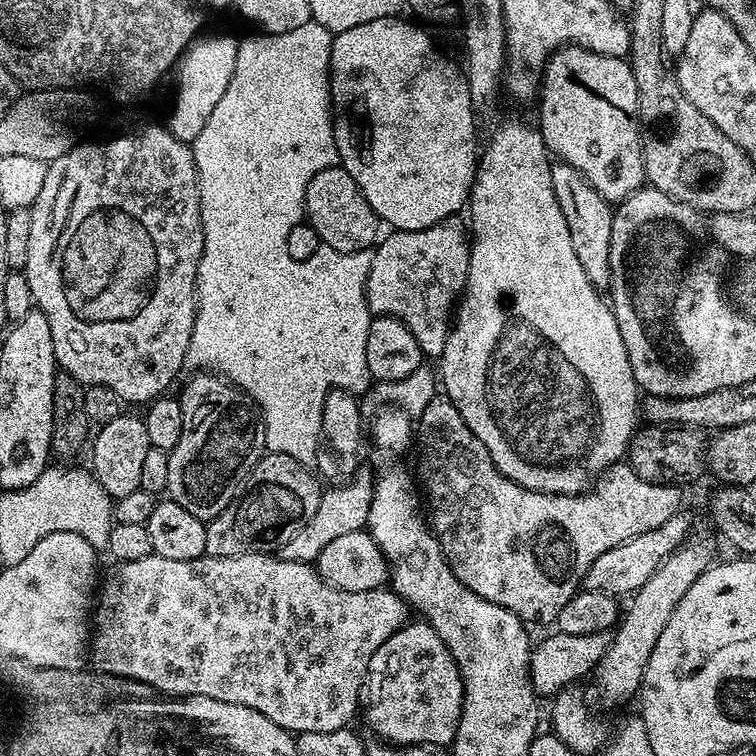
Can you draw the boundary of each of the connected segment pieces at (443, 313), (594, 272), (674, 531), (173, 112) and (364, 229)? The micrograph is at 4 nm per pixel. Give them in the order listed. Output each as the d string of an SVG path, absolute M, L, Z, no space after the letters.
M456 222L426 230L392 230L375 245L366 278L365 300L377 317L392 316L410 330L425 357L439 358L454 323L454 309L464 291L470 266L469 237Z
M553 163L552 181L558 206L562 206L566 227L570 230L570 242L574 246L574 254L578 254L578 262L582 262L582 270L586 270L590 282L596 289L607 289L612 279L608 269L608 259L610 258L613 205L603 200L598 192L568 164Z
M679 512L667 519L662 526L655 527L654 530L646 531L644 534L636 535L634 538L616 546L611 550L606 550L594 560L590 570L584 575L583 587L590 592L606 593L608 596L622 598L634 594L645 585L650 575L658 570L658 566L665 562L670 554L674 553L691 535L690 520L684 512Z
M201 35L188 45L183 56L176 61L171 73L172 97L168 100L168 113L162 117L168 133L174 138L191 142L202 134L202 126L210 122L214 106L226 94L230 78L234 78L234 62L238 62L240 45L237 37Z
M344 167L327 168L308 183L304 211L307 223L320 235L320 243L340 252L358 252L369 250L377 243L381 235L382 221L375 210L366 202L358 182L350 178Z

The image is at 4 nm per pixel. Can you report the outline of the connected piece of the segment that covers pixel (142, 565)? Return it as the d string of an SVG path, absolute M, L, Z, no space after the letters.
M251 552L250 554L242 554L241 556L209 556L207 554L199 556L196 560L190 562L174 562L174 558L162 558L158 555L150 555L146 558L138 558L138 562L119 562L108 572L108 577L103 577L102 583L98 588L98 595L94 600L94 619L90 624L90 664L95 671L105 675L114 676L125 682L135 682L137 685L145 684L148 689L156 694L163 694L168 698L179 698L182 696L205 696L206 698L214 698L218 702L234 702L234 706L250 706L250 710L258 710L258 714L266 714L266 718L270 718L270 722L278 722L278 726L282 726L293 734L302 732L329 732L330 730L338 730L339 728L349 727L353 722L352 715L357 715L358 705L362 700L362 689L366 684L368 674L368 659L374 654L374 650L378 650L378 646L382 646L382 642L386 642L386 638L390 638L396 631L405 624L409 623L410 605L408 601L400 597L399 594L392 591L391 587L371 588L370 590L358 590L357 592L347 592L341 588L336 588L333 584L327 584L320 577L319 571L311 563L294 562L293 560L284 560L278 554L269 554L266 552Z

